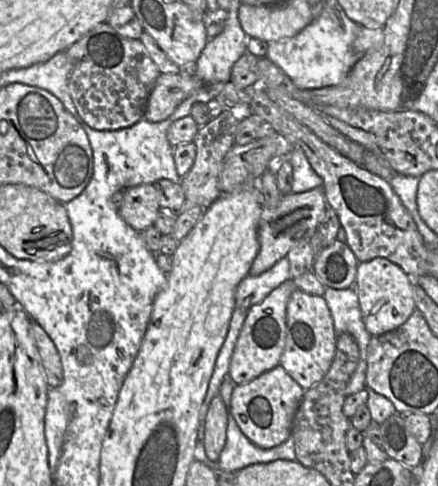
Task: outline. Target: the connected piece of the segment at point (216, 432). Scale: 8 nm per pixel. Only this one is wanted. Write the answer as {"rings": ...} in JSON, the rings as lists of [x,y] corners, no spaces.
{"rings":[[[220,394],[213,397],[206,415],[204,448],[208,459],[216,462],[227,438],[228,412]]]}

